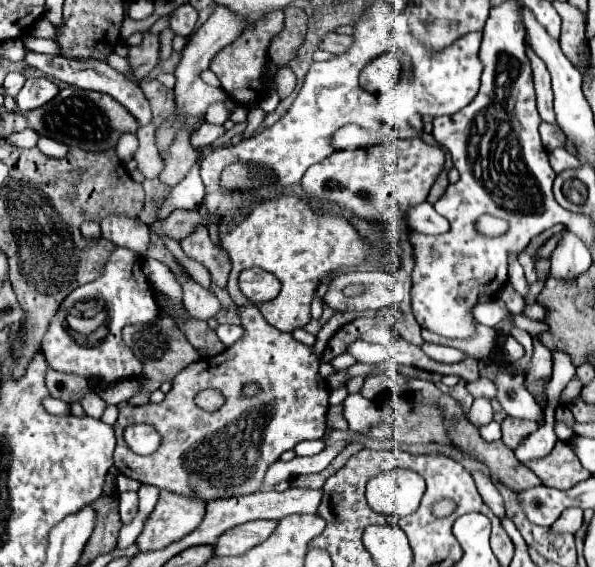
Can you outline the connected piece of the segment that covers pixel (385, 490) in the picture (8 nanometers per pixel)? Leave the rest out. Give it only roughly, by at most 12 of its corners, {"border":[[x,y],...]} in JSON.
{"border":[[395,468],[367,482],[369,506],[385,516],[419,508],[425,480]]}

